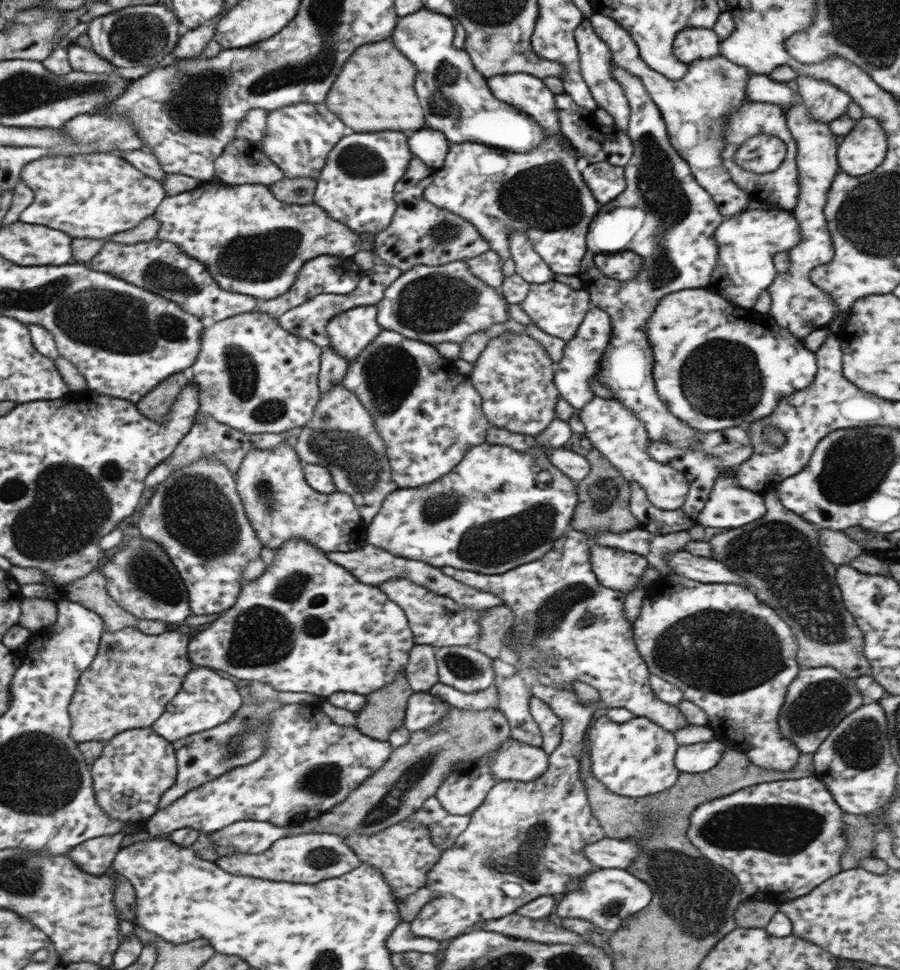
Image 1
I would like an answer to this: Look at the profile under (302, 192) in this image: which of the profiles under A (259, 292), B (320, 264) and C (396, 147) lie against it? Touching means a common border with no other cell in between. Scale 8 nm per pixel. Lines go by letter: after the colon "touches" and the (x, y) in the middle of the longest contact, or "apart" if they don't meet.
A: touches (285, 202)
B: apart
C: touches (313, 190)

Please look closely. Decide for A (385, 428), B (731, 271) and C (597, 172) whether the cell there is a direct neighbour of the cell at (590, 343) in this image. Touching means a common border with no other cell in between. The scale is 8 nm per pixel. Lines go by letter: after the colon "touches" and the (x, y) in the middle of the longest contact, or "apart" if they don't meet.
A: apart
B: apart
C: apart

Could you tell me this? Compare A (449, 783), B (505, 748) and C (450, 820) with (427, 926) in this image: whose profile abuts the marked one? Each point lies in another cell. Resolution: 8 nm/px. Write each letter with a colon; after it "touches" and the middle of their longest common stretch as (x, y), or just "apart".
A: touches (483, 798)
B: touches (529, 780)
C: touches (458, 833)

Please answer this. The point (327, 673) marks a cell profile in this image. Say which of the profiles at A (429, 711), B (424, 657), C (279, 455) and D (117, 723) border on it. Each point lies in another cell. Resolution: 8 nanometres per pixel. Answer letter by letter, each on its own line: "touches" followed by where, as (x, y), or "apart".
A: apart
B: touches (407, 658)
C: touches (300, 539)
D: touches (188, 653)

